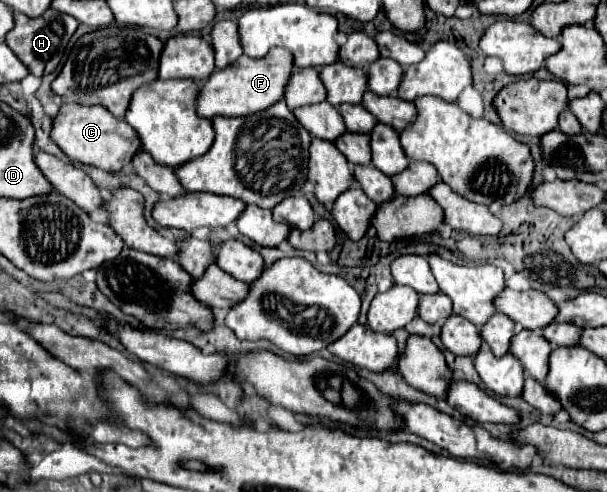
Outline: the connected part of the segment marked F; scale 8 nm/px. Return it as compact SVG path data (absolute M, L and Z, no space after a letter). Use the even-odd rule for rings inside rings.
M283 48L271 50L267 58L247 58L241 54L231 66L213 72L197 94L197 114L203 118L213 116L249 116L265 110L283 98L283 88L293 70L293 54Z

